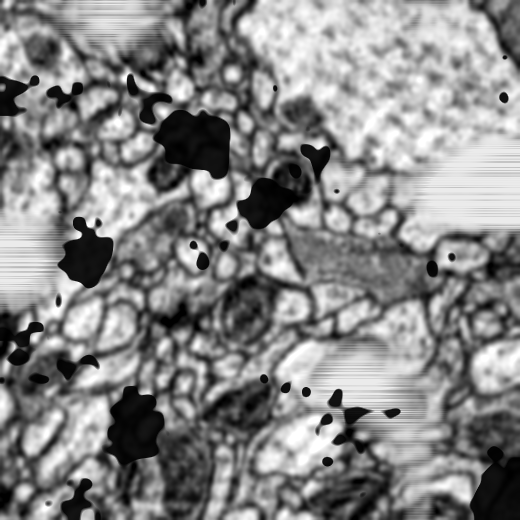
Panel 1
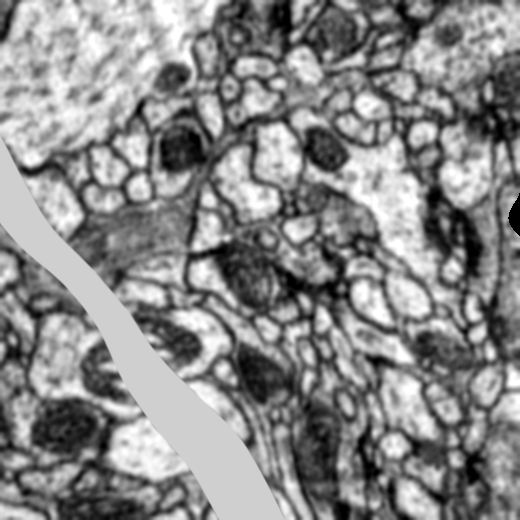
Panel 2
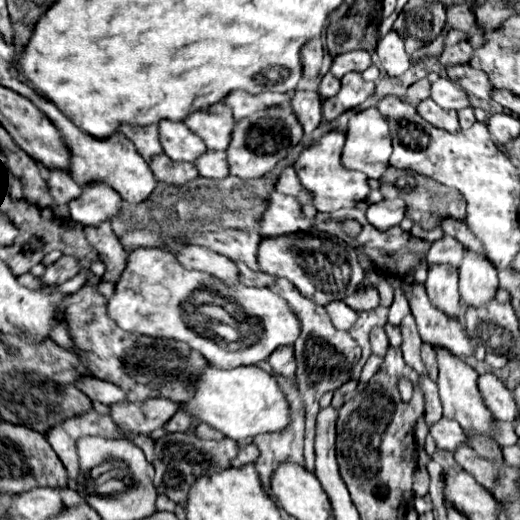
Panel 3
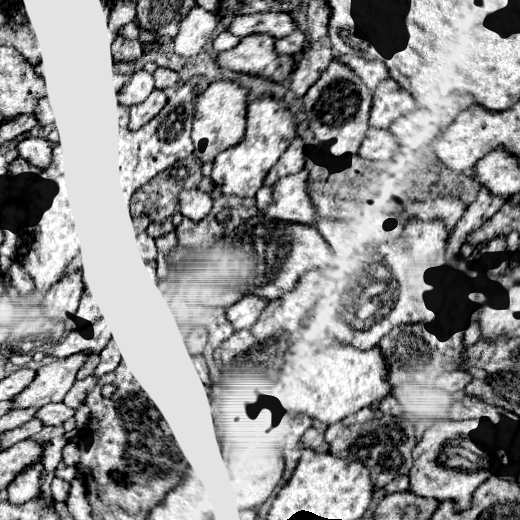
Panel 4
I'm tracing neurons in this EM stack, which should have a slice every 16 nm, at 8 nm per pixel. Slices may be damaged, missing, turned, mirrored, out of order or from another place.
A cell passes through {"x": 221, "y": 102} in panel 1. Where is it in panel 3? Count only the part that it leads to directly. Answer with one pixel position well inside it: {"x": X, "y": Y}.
{"x": 358, "y": 60}

